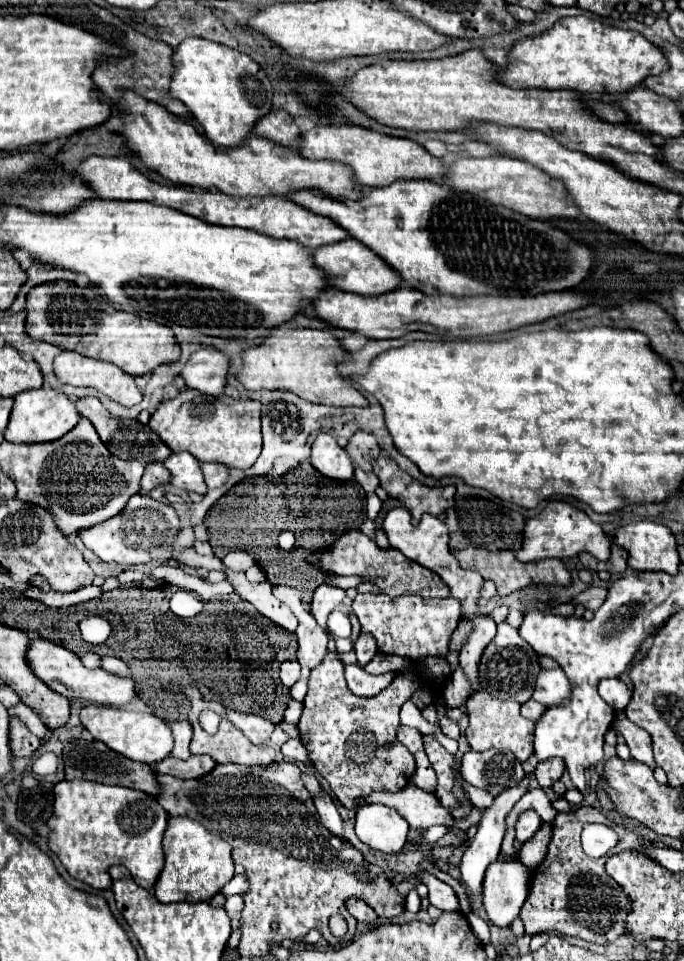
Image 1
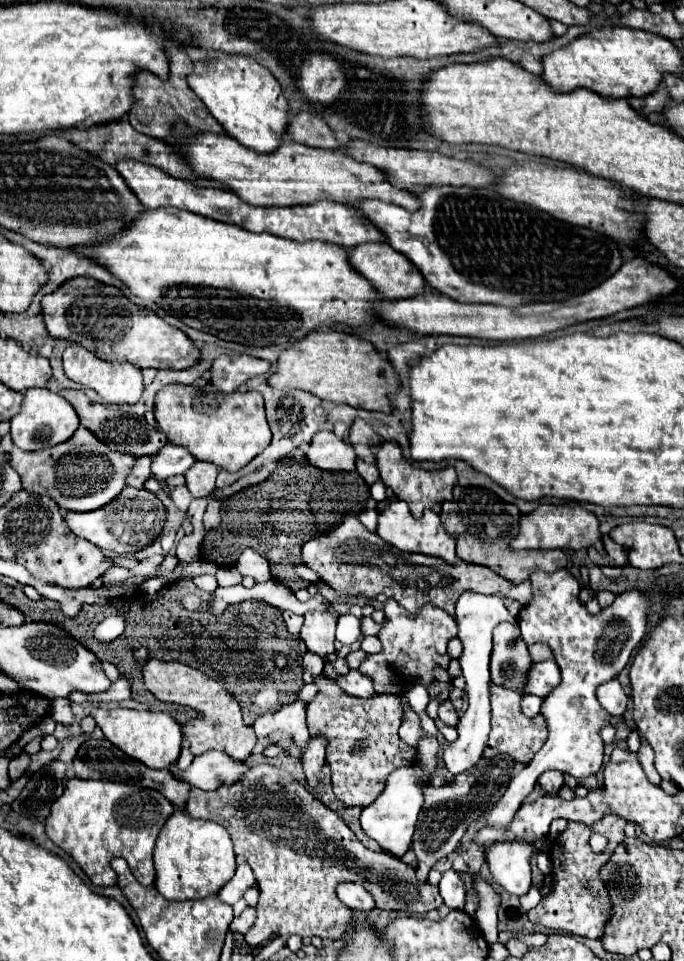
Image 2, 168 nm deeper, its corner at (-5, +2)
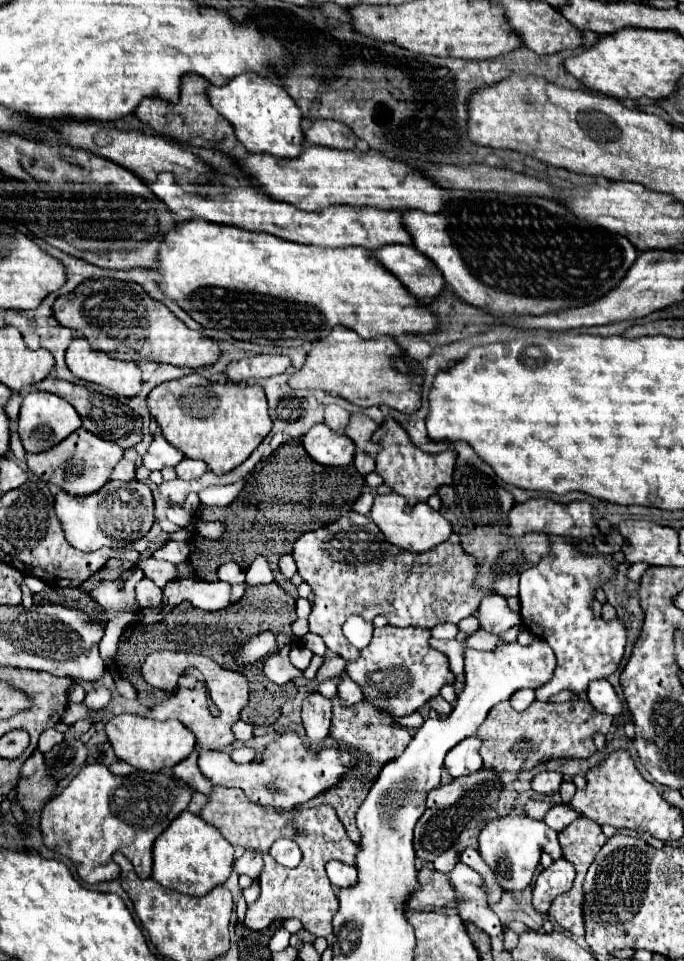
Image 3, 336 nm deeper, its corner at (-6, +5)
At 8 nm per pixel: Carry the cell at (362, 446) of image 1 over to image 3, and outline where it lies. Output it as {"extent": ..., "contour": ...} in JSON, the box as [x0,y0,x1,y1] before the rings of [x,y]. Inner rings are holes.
{"extent":[344,414,380,456],"contour":[[[352,414],[344,432],[356,444],[358,450],[364,450],[366,454],[376,456],[378,450],[380,450],[380,446],[372,442],[372,434],[374,434],[376,428],[378,428],[378,424],[374,420],[370,420],[368,416],[364,416],[364,414]]]}

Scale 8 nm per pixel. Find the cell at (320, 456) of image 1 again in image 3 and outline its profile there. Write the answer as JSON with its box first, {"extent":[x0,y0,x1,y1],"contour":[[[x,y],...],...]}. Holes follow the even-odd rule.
{"extent":[304,424,354,466],"contour":[[[326,424],[312,426],[304,438],[306,452],[320,464],[348,466],[354,460],[354,444],[346,434],[330,430]]]}

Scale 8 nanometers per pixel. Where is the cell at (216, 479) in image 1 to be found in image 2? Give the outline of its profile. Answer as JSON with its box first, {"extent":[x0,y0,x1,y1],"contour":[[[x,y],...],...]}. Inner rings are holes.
{"extent":[185,461,219,497],"contour":[[[197,461],[195,467],[191,467],[191,471],[187,471],[187,475],[185,475],[191,495],[205,497],[207,493],[211,493],[215,489],[217,473],[219,473],[219,467],[215,467],[213,463]]]}

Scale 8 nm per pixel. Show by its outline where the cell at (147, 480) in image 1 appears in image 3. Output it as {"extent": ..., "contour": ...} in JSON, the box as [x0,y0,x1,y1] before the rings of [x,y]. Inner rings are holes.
{"extent":[110,448,138,480],"contour":[[[128,448],[124,450],[124,456],[120,458],[120,462],[116,464],[116,468],[112,470],[110,474],[110,480],[134,480],[134,472],[136,472],[136,460],[138,460],[138,454],[136,454],[136,448]]]}

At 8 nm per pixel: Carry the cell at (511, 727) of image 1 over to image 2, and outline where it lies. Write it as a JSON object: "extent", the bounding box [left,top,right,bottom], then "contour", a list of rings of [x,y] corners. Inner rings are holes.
{"extent":[483,687,547,763],"contour":[[[491,687],[491,735],[489,741],[485,745],[483,757],[493,757],[497,753],[509,753],[511,757],[515,757],[515,761],[521,763],[529,763],[533,759],[533,755],[543,747],[545,739],[547,739],[547,727],[545,727],[545,719],[543,715],[537,717],[525,717],[521,713],[521,699],[523,695],[519,695],[517,691],[507,691],[503,687]]]}

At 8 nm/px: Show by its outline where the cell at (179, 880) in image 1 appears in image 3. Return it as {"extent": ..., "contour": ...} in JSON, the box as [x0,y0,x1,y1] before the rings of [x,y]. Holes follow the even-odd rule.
{"extent":[152,810,234,896],"contour":[[[186,810],[170,824],[170,828],[166,828],[156,838],[152,856],[152,878],[156,882],[160,882],[168,890],[178,890],[190,896],[204,896],[214,886],[224,884],[228,880],[232,872],[234,848],[224,836],[220,836],[220,832],[216,832],[216,828]]]}

